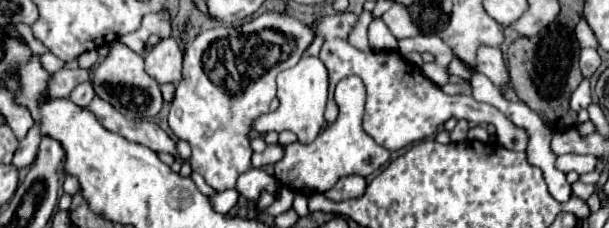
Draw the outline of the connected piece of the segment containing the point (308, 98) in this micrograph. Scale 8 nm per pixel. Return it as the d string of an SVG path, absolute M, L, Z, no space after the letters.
M302 58L296 66L278 74L278 100L280 106L276 112L264 114L254 122L258 132L282 132L290 130L298 136L300 144L310 144L324 126L324 106L328 96L328 72L320 58Z

